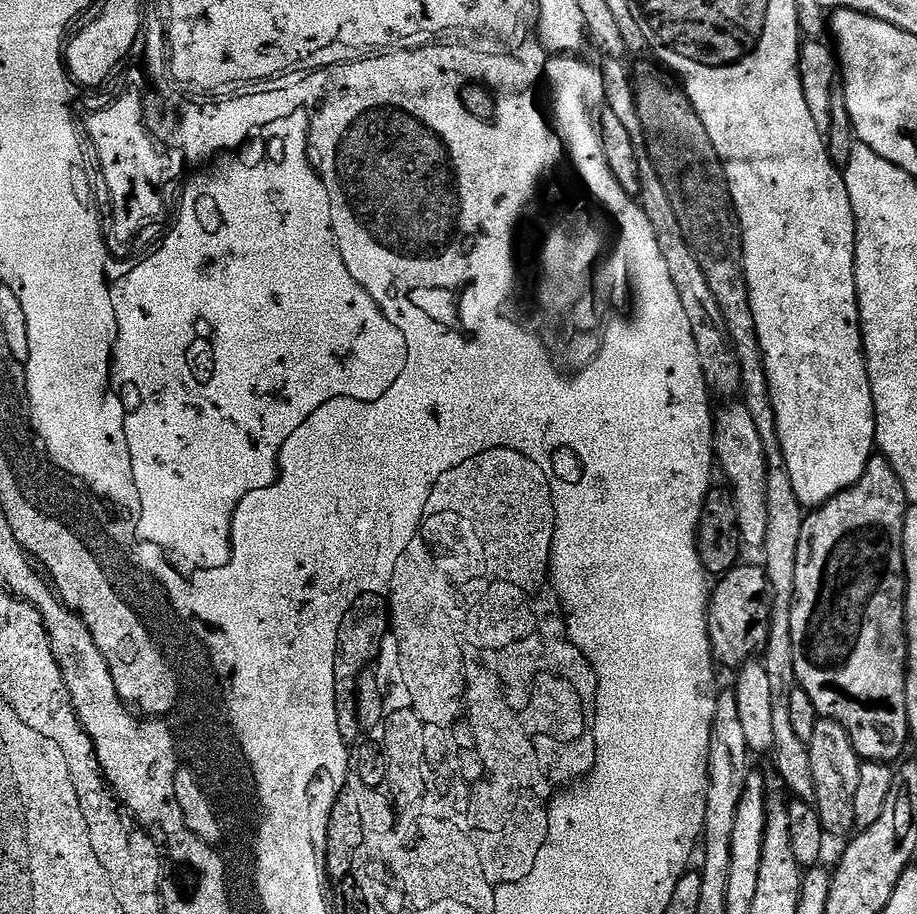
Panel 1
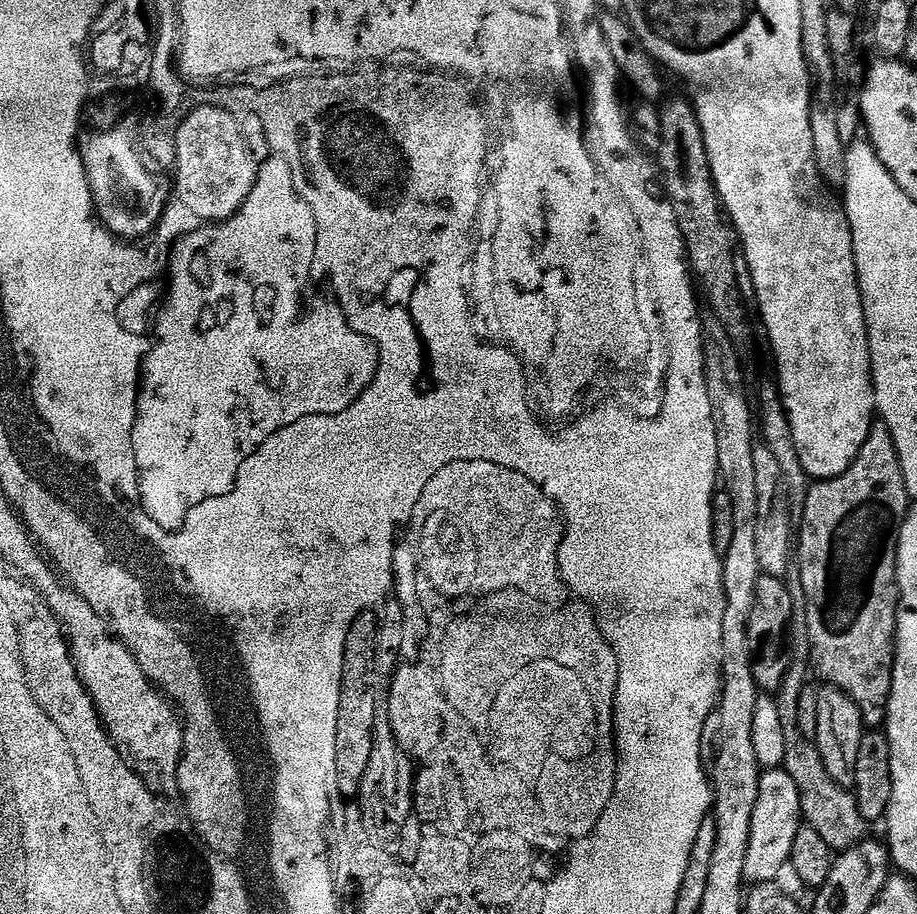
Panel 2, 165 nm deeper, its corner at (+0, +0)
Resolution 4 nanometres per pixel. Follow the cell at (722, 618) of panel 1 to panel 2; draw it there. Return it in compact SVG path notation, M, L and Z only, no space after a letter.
M761 575L754 610L748 623L752 647L752 673L756 687L764 694L779 693L790 663L790 629L792 627L792 595L779 576Z

